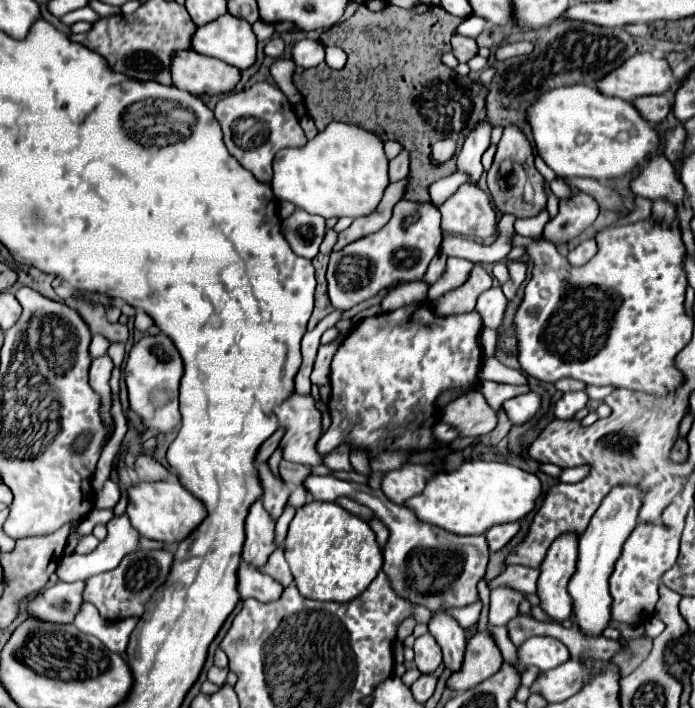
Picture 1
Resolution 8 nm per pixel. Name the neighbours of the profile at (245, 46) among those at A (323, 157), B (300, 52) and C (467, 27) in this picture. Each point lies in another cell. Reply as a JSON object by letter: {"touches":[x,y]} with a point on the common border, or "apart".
{"A":"apart","B":"apart","C":"apart"}

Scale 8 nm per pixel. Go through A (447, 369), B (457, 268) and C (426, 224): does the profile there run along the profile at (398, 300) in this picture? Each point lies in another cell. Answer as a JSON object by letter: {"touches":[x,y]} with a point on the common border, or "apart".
{"A":{"touches":[403,306]},"B":{"touches":[427,292]},"C":{"touches":[410,283]}}

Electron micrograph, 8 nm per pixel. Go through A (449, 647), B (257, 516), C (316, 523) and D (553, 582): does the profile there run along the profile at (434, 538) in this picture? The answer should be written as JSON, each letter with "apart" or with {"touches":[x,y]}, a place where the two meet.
{"A":{"touches":[440,609]},"B":"apart","C":{"touches":[322,500]},"D":"apart"}

